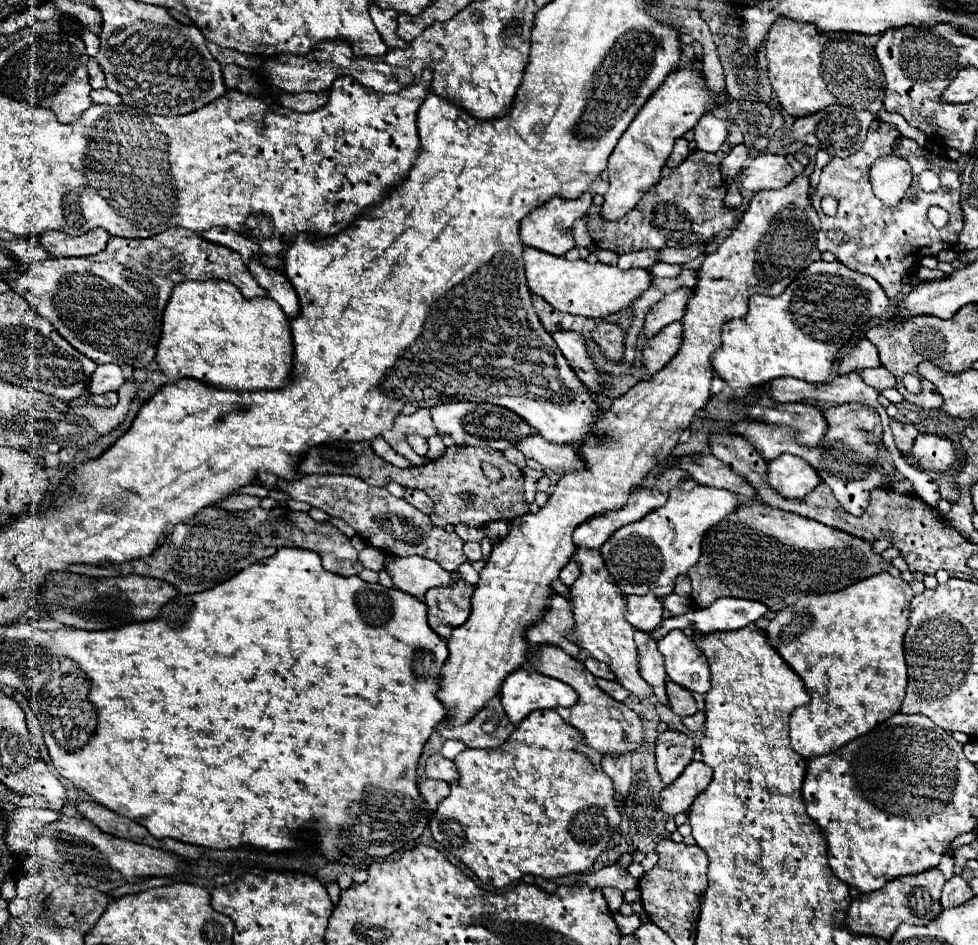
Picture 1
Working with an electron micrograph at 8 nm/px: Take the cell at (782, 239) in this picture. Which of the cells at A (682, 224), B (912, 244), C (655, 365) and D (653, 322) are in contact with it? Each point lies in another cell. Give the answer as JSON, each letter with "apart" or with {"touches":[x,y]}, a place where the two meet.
{"A":{"touches":[733,228]},"B":{"touches":[819,224]},"C":{"touches":[675,354]},"D":{"touches":[685,307]}}

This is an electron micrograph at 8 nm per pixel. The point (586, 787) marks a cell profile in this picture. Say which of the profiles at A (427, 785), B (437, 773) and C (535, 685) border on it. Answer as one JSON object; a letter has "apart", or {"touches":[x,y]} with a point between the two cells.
{"A":{"touches":[441,799]},"B":{"touches":[457,772]},"C":{"touches":[534,711]}}

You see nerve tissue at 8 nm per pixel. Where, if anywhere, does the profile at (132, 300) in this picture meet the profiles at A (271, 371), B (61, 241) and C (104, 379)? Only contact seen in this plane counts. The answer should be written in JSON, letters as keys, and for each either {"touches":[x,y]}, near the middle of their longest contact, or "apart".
{"A":{"touches":[198,279]},"B":{"touches":[84,255]},"C":{"touches":[109,362]}}

